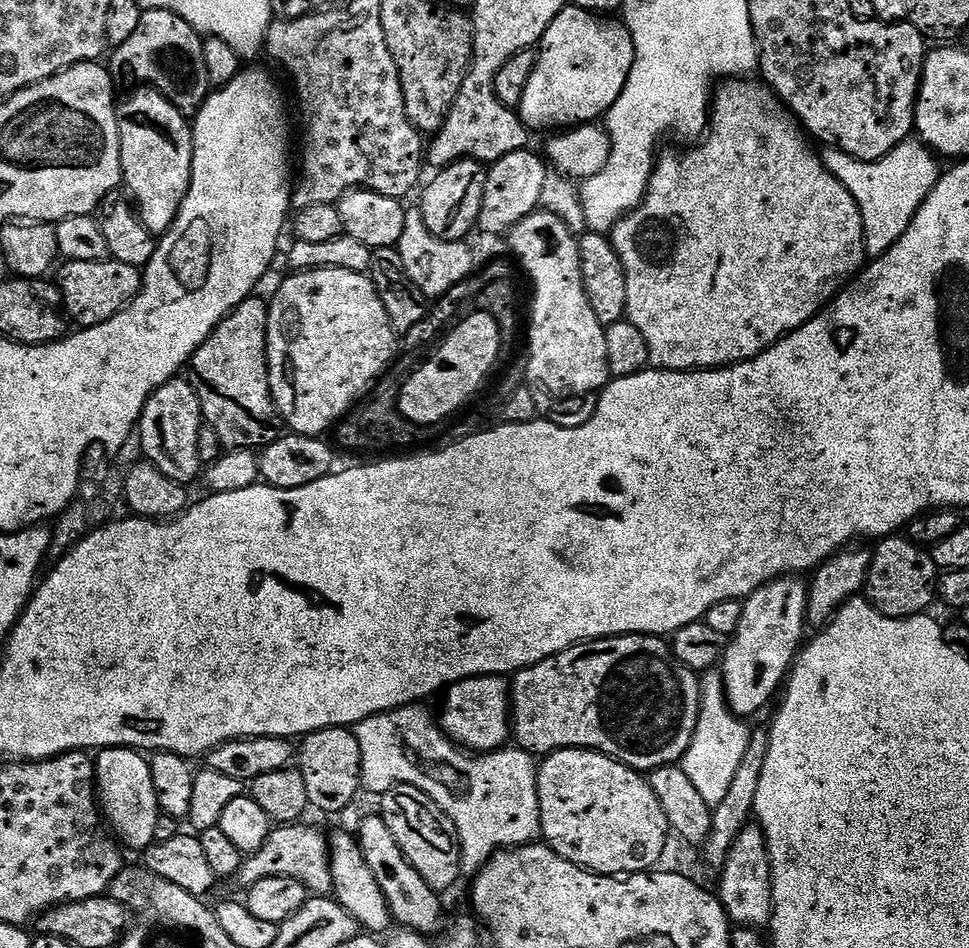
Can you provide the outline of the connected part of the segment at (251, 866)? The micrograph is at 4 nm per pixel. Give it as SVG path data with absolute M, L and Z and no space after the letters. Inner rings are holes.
M308 822L281 824L273 827L266 842L257 852L245 855L243 864L234 876L235 882L241 884L244 890L253 888L262 878L294 878L308 887L309 893L324 898L333 891L332 857L330 844L316 828L311 828Z

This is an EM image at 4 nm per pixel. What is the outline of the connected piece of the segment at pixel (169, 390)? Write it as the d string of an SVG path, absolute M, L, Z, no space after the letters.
M187 379L168 380L152 393L140 415L138 440L144 451L143 459L158 466L166 478L188 486L191 480L201 475L202 465L198 458L198 434L204 424L200 399Z

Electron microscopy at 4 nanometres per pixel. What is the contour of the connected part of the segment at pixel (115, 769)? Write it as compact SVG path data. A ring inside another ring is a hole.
M102 748L99 749L94 760L96 766L96 794L100 811L107 827L115 833L119 843L125 849L137 848L137 850L143 850L155 844L154 826L158 826L158 818L162 815L158 806L158 798L154 794L154 778L150 778L150 763L143 758L145 759L139 751L130 748Z

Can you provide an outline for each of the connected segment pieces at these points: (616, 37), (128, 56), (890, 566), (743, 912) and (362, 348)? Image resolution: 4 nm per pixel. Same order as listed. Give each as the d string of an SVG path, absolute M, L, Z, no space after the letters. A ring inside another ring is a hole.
M565 6L540 39L536 65L518 109L529 130L567 130L601 119L618 102L634 66L634 38L627 24L607 15Z
M149 8L142 14L142 22L138 22L138 30L127 42L122 42L111 53L110 71L113 77L125 76L128 80L136 80L137 85L158 90L185 116L192 118L206 102L213 84L206 74L206 62L202 55L204 40L199 32L195 32L178 14L170 10Z
M893 534L883 537L877 548L871 549L872 561L868 581L864 583L866 599L883 616L904 620L929 611L932 600L938 596L938 569L931 551L909 540L907 535Z
M749 826L734 838L734 846L722 865L718 895L733 925L757 930L772 923L772 867L770 850L759 826Z
M311 268L309 272L296 270L288 275L292 276L286 277L281 282L280 289L273 296L270 296L268 306L268 377L270 378L270 390L285 425L295 435L320 438L325 435L324 431L328 427L329 431L337 421L352 411L357 401L373 387L371 384L387 370L388 363L391 362L392 355L396 352L396 342L398 346L398 333L392 328L390 318L386 314L386 306L382 306L382 298L378 298L371 275L354 270L342 270L341 268Z

